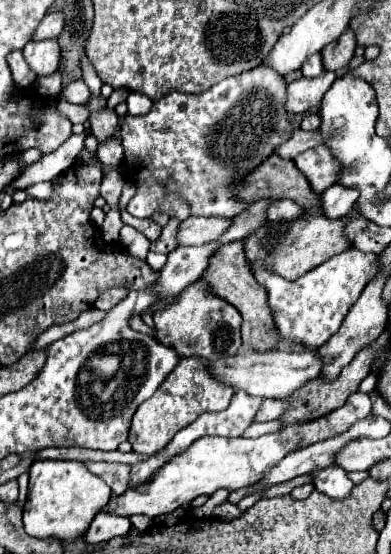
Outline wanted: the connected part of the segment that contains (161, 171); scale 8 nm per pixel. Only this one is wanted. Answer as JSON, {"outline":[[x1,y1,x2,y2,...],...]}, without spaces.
{"outline":[[257,66,253,70,247,70,239,76,231,76,231,78,225,78,221,82,217,82,215,86,211,86,209,90,201,92,201,94,185,94,185,92,171,92,167,94,165,98,153,102,153,108,149,110,149,114,145,116,125,116,123,122,121,122,121,144,125,148,125,166,127,166,127,172,131,172,131,164,135,166,135,178,145,178,145,180,167,180,171,178,171,184,169,188,171,190,177,190,179,194,183,194,183,198,189,200,191,204,191,216,217,216,217,218,233,218,237,216,239,212,243,212,247,208,247,204,241,204,237,202,233,196,233,184,247,172,251,170,253,166,261,164,261,160,265,160,267,156,273,154,273,148,283,144,289,134,291,134,291,122,287,118,287,112,285,112,285,80,281,74,277,74,275,70,267,68,267,66]]}

